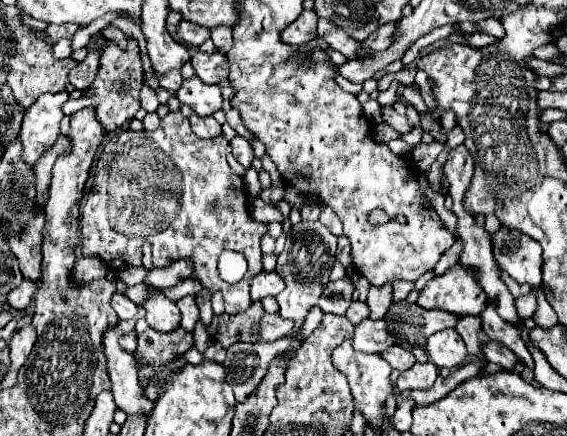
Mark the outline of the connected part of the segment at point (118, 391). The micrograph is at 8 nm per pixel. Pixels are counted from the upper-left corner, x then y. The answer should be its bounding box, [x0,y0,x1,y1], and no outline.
[102,306,154,416]

